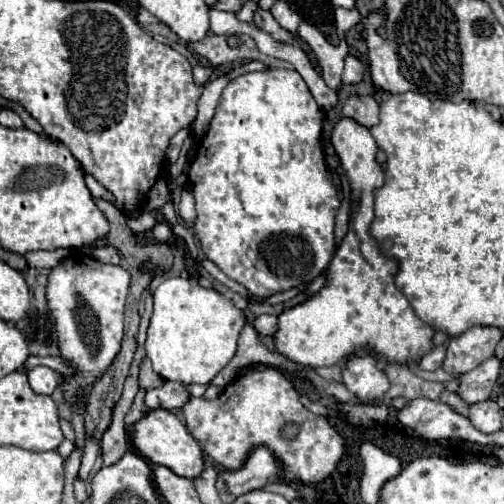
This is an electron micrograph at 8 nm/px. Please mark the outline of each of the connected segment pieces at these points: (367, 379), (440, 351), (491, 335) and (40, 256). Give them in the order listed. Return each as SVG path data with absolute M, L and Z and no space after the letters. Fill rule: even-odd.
M372 355L350 357L342 371L342 381L360 403L380 401L390 387L386 373L376 365Z
M446 345L434 347L430 353L426 353L426 355L422 357L420 367L426 369L426 371L434 371L434 369L438 369L438 367L442 365L442 361L444 361L444 349L446 349Z
M476 325L464 335L450 339L448 355L442 367L448 373L468 373L494 355L494 349L500 339L502 329Z
M56 249L56 251L32 251L32 253L26 253L24 257L26 257L26 261L28 261L30 267L38 267L38 269L48 267L48 269L52 269L52 267L56 267L68 253L70 253L70 251L66 251L66 249Z

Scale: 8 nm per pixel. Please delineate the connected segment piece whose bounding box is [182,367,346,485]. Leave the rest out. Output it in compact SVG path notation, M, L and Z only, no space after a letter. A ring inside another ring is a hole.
M250 367L246 373L228 383L222 395L214 401L208 401L204 397L202 399L190 397L188 405L184 405L182 409L182 415L188 431L200 441L208 457L216 465L222 465L224 469L240 469L240 465L244 465L244 461L248 459L248 453L252 453L254 447L264 445L272 449L274 457L280 461L284 469L284 481L300 481L300 483L304 481L306 485L312 485L324 481L336 469L346 449L344 439L336 433L336 429L328 423L328 419L308 411L300 403L300 395L294 389L294 385L276 367Z

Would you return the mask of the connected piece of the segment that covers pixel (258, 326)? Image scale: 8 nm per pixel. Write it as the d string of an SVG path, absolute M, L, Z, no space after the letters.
M258 315L252 325L258 331L258 335L274 335L278 329L276 315Z

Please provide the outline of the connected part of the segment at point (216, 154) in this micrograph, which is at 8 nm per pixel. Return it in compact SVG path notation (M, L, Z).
M264 69L264 71L254 71L240 75L236 79L230 79L230 83L224 87L216 115L210 123L210 129L202 141L202 147L198 151L198 157L194 159L190 171L188 171L188 187L196 199L196 225L194 233L200 239L204 255L216 263L232 281L244 285L252 295L256 297L270 297L280 291L288 291L292 287L298 287L300 283L308 283L314 277L318 277L330 263L332 251L334 251L334 219L340 207L340 199L336 193L336 187L332 183L330 171L324 163L324 151L320 145L320 133L322 133L322 121L324 121L324 111L318 107L314 101L308 85L300 77L298 71L294 69Z

